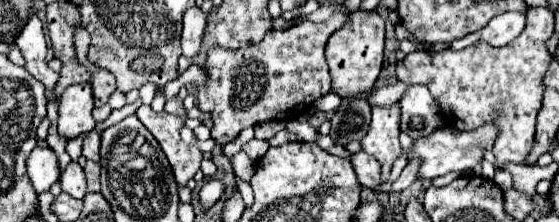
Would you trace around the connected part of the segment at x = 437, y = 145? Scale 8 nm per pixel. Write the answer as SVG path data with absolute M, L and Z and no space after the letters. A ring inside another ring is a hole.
M484 125L484 127L478 127L474 131L440 129L440 131L434 131L428 137L418 139L414 149L410 151L410 157L420 157L422 159L420 177L426 177L426 179L434 179L434 177L446 175L450 171L468 173L468 171L472 171L482 161L484 151L492 149L496 137L498 137L498 129L494 125Z

